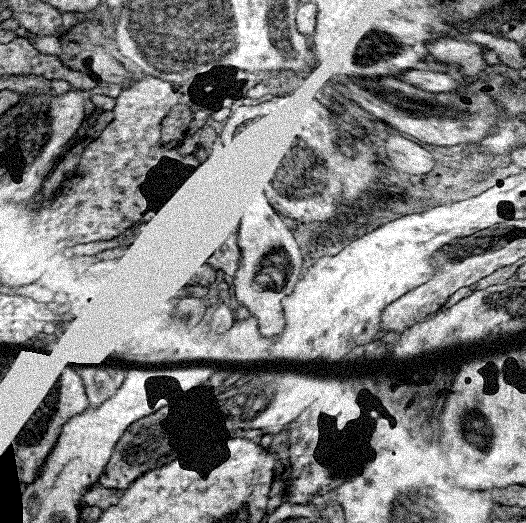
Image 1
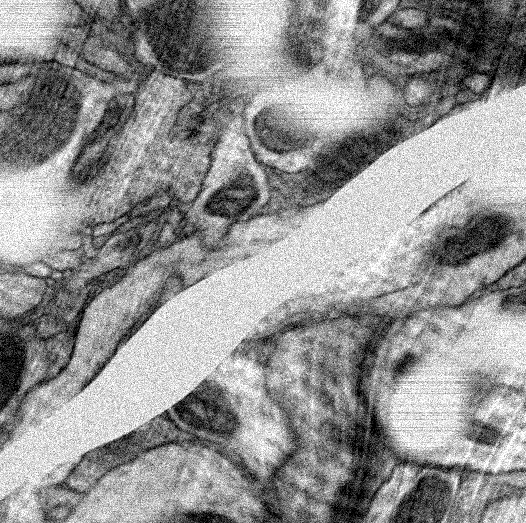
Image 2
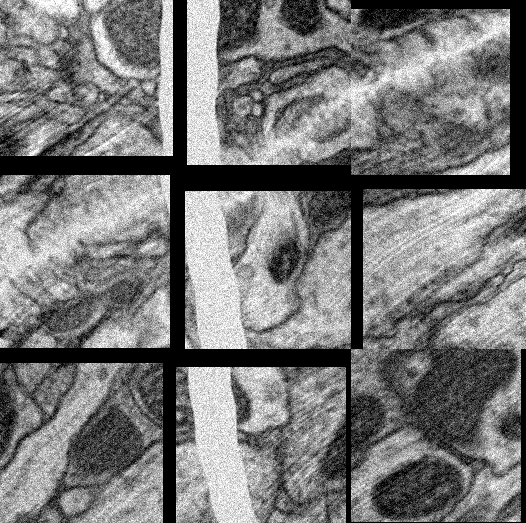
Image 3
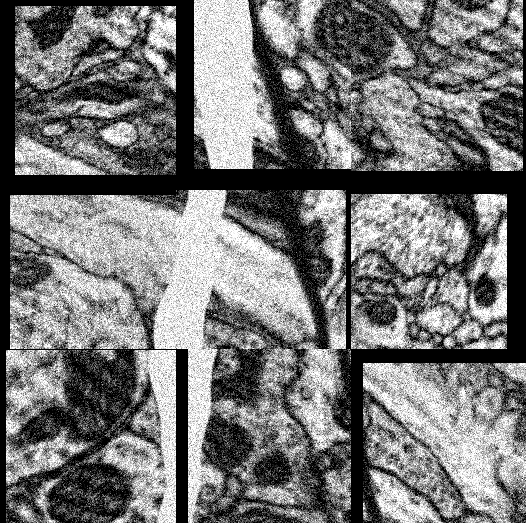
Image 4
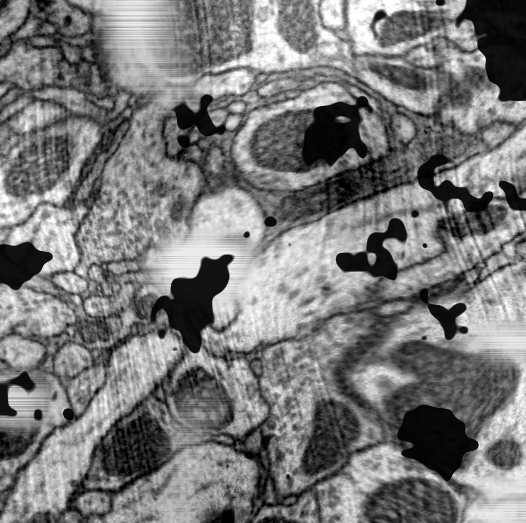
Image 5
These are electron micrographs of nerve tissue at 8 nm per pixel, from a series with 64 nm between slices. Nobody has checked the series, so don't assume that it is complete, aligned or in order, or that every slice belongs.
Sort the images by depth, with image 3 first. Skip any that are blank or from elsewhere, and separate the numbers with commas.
3, 5, 1, 2, 4

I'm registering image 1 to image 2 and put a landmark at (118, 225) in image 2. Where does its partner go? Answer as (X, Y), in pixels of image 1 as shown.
(105, 249)

